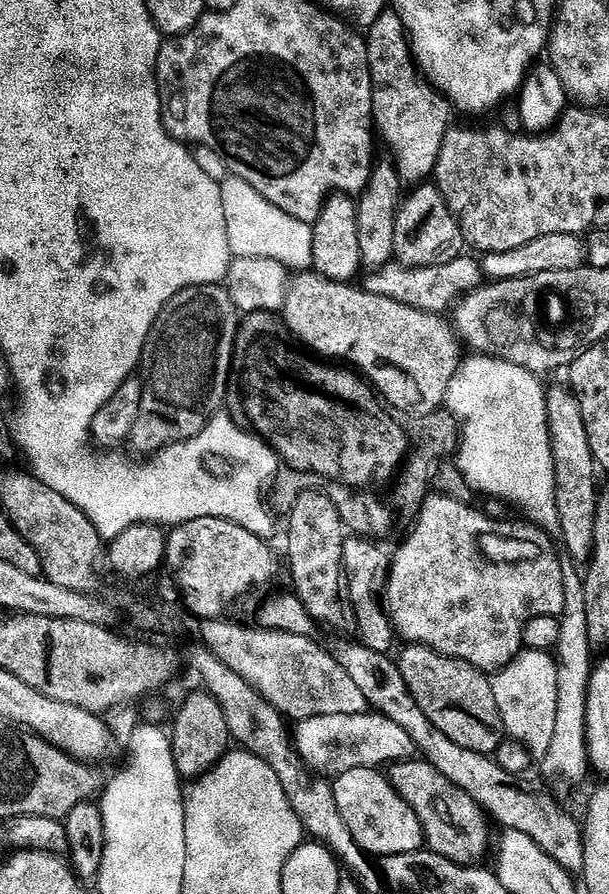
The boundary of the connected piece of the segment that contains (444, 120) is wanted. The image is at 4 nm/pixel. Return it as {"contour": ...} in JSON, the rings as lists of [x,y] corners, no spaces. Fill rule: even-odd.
{"contour":[[[385,10],[375,22],[367,25],[366,43],[372,75],[371,116],[378,116],[378,123],[374,125],[375,131],[378,136],[380,131],[390,156],[398,156],[390,158],[396,175],[405,185],[419,185],[435,173],[438,150],[442,150],[444,136],[450,127],[450,106],[422,79],[416,61],[412,59],[412,49],[404,28],[395,12]],[[378,104],[396,104],[396,110],[392,106],[386,110],[378,110]]]}

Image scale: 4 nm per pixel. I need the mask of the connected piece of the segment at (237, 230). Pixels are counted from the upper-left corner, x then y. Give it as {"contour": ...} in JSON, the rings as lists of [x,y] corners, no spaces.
{"contour":[[[230,174],[219,185],[228,249],[233,257],[268,257],[292,272],[305,272],[312,268],[311,225],[291,218],[285,211],[266,202],[245,179]]]}

